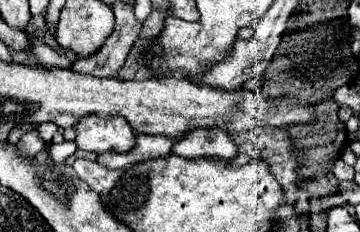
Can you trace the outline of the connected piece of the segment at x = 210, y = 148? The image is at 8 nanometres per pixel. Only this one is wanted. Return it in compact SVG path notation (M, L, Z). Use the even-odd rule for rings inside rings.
M210 127L210 129L192 129L182 141L172 147L172 153L178 157L220 157L220 161L230 161L236 157L238 149L230 139L230 133Z

